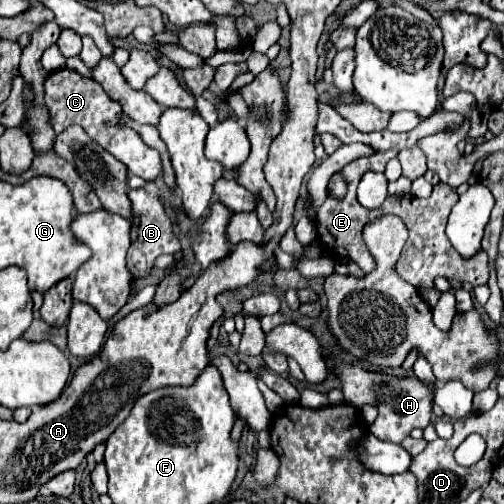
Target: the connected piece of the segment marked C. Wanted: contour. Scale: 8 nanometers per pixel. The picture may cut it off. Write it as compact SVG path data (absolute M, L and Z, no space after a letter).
M59 69L59 71L51 73L49 79L45 81L45 105L51 113L51 123L53 123L55 133L61 133L69 125L77 123L105 151L109 151L115 159L125 163L131 175L137 175L145 181L155 181L157 177L163 175L161 155L155 149L147 147L133 129L117 125L121 107L103 91L103 87L97 81L81 77L79 73L71 71L71 69Z

